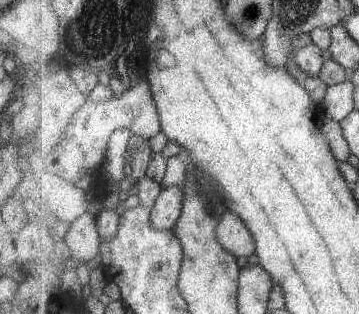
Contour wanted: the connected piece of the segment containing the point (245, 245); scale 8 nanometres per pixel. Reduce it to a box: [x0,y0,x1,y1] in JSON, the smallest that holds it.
[217,213,256,257]

